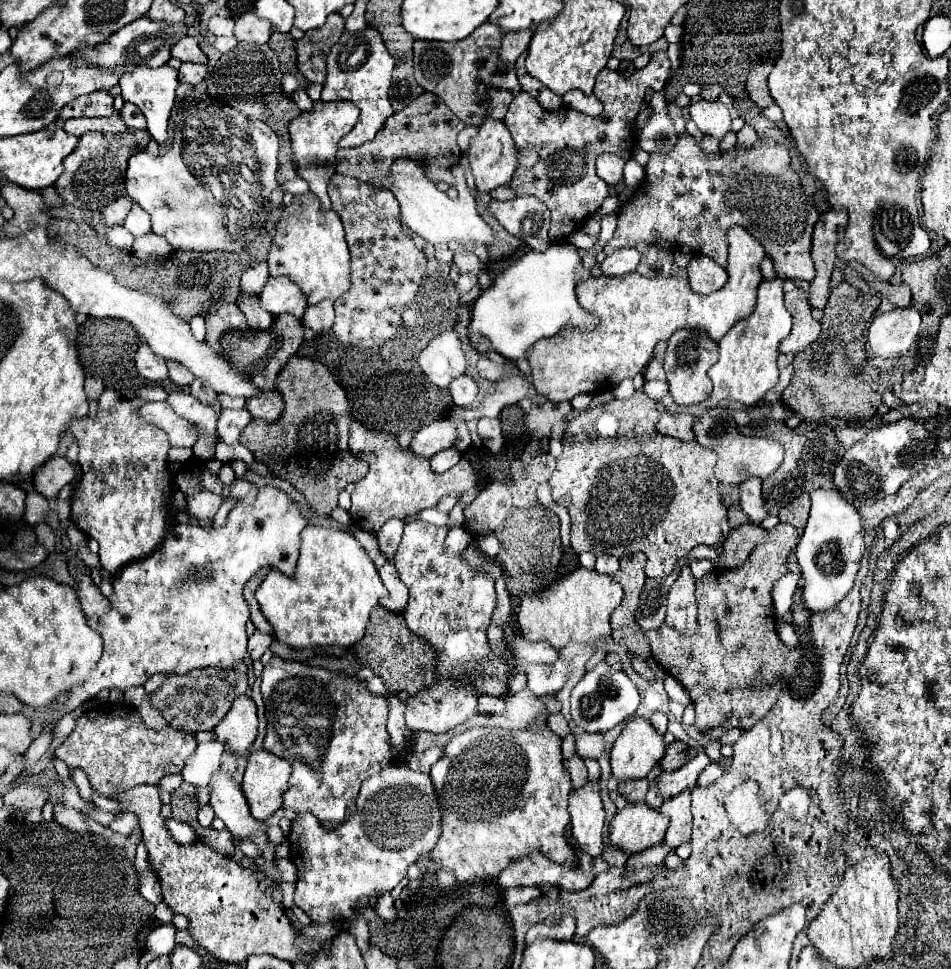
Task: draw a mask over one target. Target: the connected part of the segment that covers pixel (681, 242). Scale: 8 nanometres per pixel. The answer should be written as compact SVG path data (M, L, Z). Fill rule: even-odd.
M684 132L678 136L678 142L670 154L650 154L646 166L646 180L640 184L640 192L636 192L634 198L622 206L614 238L606 244L604 252L612 254L618 248L636 246L638 242L644 244L664 242L672 248L686 246L692 252L710 256L716 264L726 268L726 254L728 254L726 232L738 224L760 240L760 244L766 250L766 256L774 262L778 278L810 282L814 278L810 244L816 222L818 222L818 210L812 202L812 196L804 194L800 178L790 166L790 154L784 144L776 142L766 144L758 140L748 148L736 146L732 150L710 154L704 152L688 132Z

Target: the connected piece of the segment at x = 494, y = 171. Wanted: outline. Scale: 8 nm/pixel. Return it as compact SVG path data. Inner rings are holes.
M486 118L486 122L480 126L478 134L470 140L470 148L466 152L478 192L492 192L500 186L510 186L512 176L518 166L518 156L520 156L520 150L516 150L516 142L512 140L504 122Z

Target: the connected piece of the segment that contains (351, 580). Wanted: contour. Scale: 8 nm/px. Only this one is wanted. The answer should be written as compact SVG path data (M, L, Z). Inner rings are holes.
M306 526L301 533L296 576L288 578L278 570L270 570L256 590L256 600L272 624L276 640L294 650L308 646L348 648L364 636L368 614L384 594L388 592L372 558L350 532Z

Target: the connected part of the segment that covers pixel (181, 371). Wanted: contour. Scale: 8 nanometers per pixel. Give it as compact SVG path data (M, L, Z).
M172 360L168 362L168 372L170 372L170 380L178 386L190 386L194 382L194 374L188 368L184 368Z

